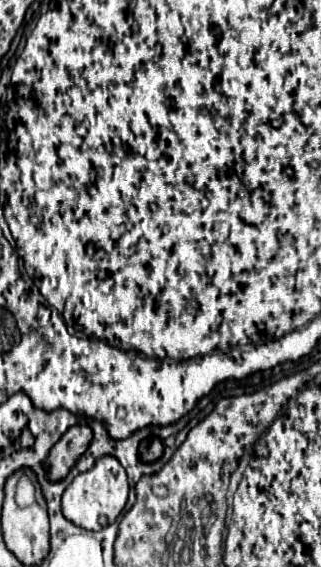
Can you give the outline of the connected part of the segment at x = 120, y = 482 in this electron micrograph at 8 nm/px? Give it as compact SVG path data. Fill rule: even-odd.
M105 455L97 459L89 471L79 473L67 485L61 497L61 509L63 509L63 515L77 527L87 529L87 531L99 531L103 525L115 522L117 515L123 511L127 503L127 493L129 493L129 485L127 485L125 469L115 457Z

